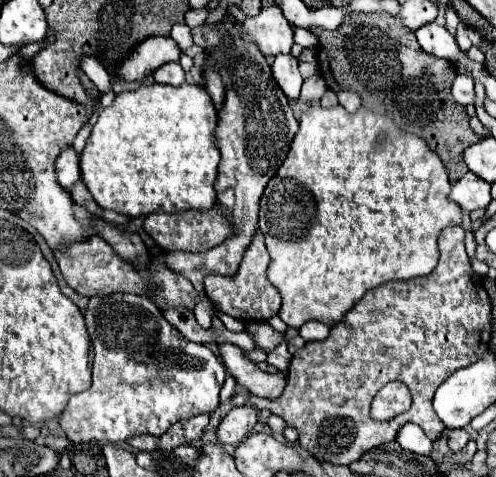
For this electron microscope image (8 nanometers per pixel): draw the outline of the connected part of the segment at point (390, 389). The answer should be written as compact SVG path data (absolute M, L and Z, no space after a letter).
M392 381L380 389L380 393L372 401L372 417L374 419L392 419L400 415L404 409L408 409L412 403L408 387L400 381Z

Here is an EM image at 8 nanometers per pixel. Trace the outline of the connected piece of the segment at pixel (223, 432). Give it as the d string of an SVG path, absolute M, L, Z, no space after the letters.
M232 407L226 417L220 421L216 435L222 445L238 445L244 437L248 437L256 425L256 409L254 407Z

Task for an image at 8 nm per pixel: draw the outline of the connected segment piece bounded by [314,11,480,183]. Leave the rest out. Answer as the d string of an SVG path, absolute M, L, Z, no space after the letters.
M384 11L348 13L338 31L314 29L314 35L318 37L318 71L330 91L356 91L366 109L382 113L400 129L422 137L434 153L442 155L440 159L452 183L468 171L462 151L480 141L480 137L472 133L466 109L450 95L456 77L456 69L450 61L428 55L404 21Z

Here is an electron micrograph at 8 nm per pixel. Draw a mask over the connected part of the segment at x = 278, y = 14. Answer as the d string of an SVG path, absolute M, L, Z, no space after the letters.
M278 5L262 9L256 17L246 19L240 29L242 35L254 41L266 57L290 53L290 47L294 45L294 31Z

